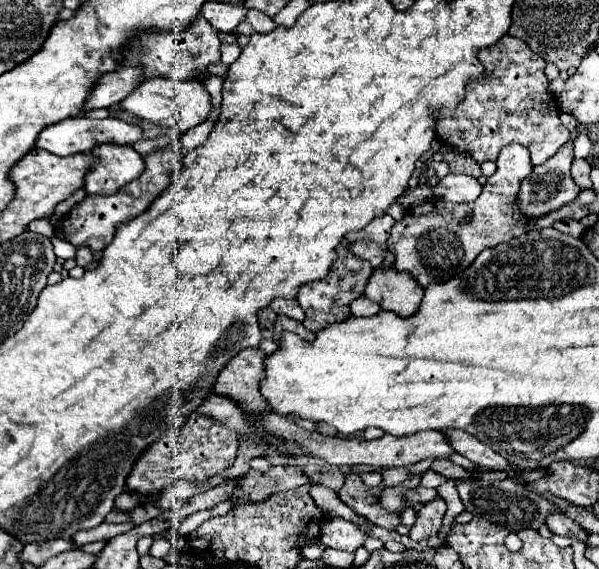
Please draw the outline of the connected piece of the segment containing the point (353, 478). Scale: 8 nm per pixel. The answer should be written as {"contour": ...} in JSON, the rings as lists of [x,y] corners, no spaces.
{"contour":[[[347,474],[345,484],[341,488],[341,500],[353,508],[355,514],[365,516],[369,522],[383,526],[387,530],[397,530],[399,526],[399,514],[389,514],[381,508],[381,504],[377,502],[377,494],[383,490],[383,486],[379,488],[367,488],[361,480],[359,474]]]}

